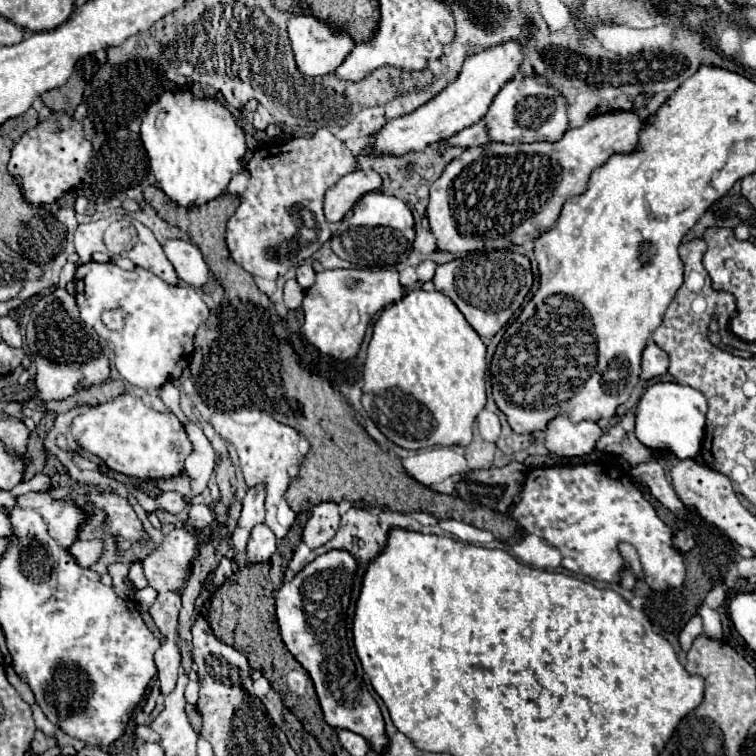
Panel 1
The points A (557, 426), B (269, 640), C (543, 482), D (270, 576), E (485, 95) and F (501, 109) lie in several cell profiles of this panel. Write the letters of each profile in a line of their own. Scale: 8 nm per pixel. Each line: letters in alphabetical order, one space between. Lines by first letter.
A
B D
C
E
F

